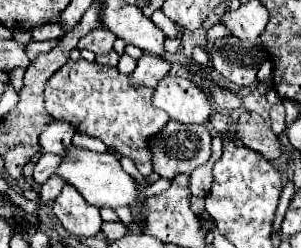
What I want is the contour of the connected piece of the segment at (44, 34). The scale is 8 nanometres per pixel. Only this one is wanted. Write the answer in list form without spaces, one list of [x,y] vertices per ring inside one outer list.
[[[48,23],[35,27],[31,34],[34,41],[47,41],[61,38],[65,32],[59,23]]]

